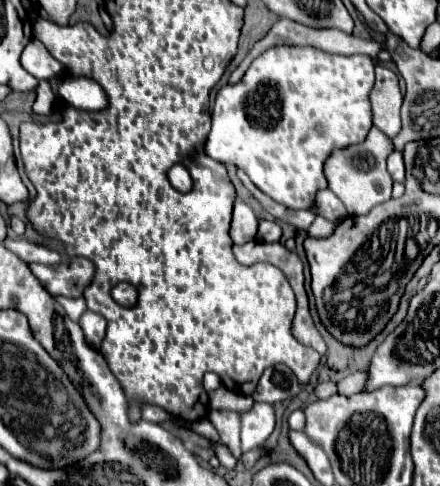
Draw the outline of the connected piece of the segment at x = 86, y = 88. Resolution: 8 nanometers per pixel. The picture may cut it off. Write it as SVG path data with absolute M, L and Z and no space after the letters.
M54 77L50 85L54 93L74 109L102 111L108 107L108 95L90 77Z

